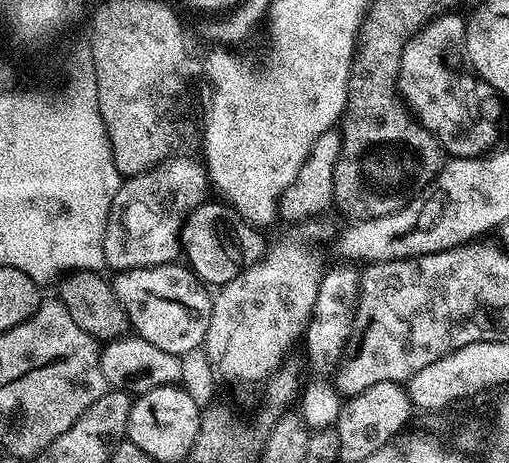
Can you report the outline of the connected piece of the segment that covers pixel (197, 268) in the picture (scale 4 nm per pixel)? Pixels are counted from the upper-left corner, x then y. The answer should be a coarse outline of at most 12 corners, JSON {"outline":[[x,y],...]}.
{"outline":[[225,202],[182,225],[182,252],[221,286],[262,259],[261,231]]}

